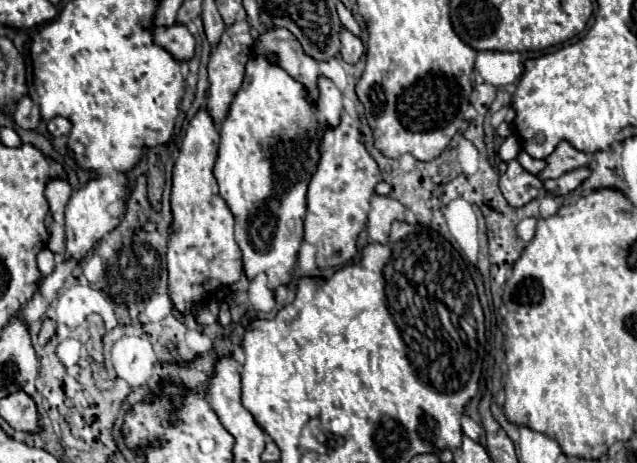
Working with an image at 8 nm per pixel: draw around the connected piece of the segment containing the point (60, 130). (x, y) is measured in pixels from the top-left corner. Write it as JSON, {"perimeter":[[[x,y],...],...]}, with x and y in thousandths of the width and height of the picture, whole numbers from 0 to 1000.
{"perimeter":[[[88,251],[88,255],[82,255],[75,263],[75,285],[82,294],[104,294],[110,285],[110,263],[104,255],[97,255],[97,251]]]}

